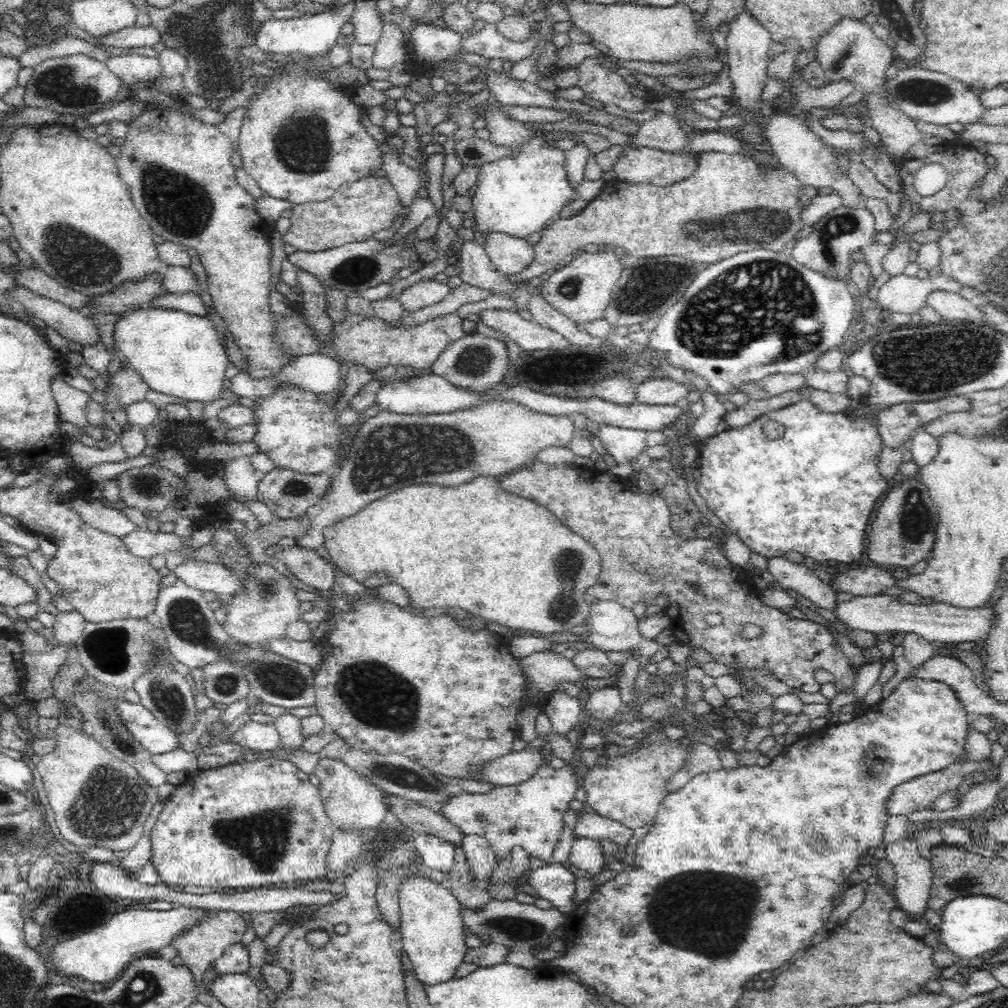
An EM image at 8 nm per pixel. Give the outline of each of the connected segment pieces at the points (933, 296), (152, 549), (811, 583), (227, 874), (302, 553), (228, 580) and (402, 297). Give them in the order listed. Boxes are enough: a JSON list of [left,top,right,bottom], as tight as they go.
[[925,290,985,322],[122,528,190,559],[766,555,839,614],[151,757,333,890],[278,548,335,593],[172,557,235,593],[397,279,451,311]]

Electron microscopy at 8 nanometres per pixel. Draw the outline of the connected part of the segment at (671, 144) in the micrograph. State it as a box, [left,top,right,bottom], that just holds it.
[636,110,686,151]

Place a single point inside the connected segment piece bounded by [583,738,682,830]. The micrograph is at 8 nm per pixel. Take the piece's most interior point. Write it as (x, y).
(629, 790)

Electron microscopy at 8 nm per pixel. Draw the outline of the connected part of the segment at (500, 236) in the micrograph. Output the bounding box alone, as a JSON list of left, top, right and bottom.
[484,229,533,272]

